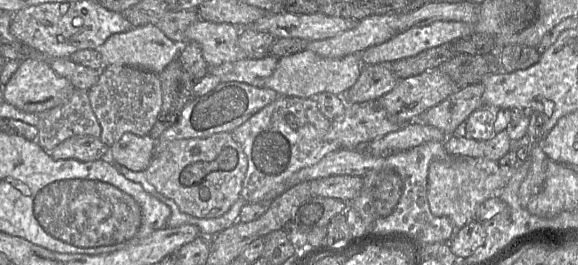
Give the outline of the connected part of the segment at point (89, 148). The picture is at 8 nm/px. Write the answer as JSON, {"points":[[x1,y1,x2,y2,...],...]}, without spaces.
{"points":[[80,135,70,137,49,152,54,160,75,159,82,162,109,157,110,147,99,137]]}

